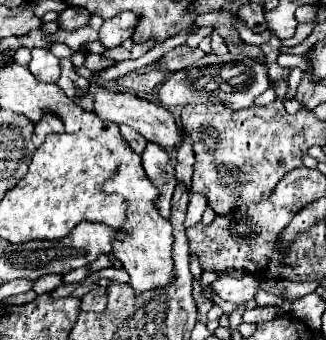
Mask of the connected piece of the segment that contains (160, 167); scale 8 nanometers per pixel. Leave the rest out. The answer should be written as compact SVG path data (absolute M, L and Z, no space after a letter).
M147 143L141 157L143 157L143 169L145 169L147 177L159 189L159 197L157 197L155 205L157 205L159 213L165 219L169 219L171 195L173 195L173 189L177 185L175 169L171 165L171 159L169 159L167 151L163 151L163 147L159 147L155 143Z

